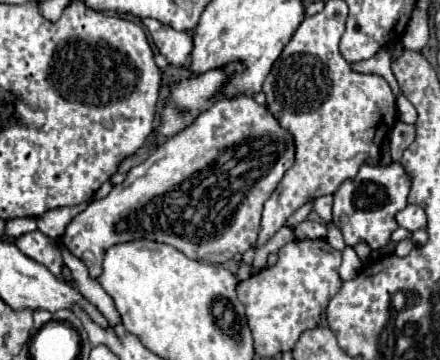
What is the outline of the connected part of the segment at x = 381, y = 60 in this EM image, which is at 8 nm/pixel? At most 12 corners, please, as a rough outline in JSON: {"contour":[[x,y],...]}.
{"contour":[[382,48],[370,60],[352,63],[353,70],[378,74],[398,96],[390,68],[392,48]]}

